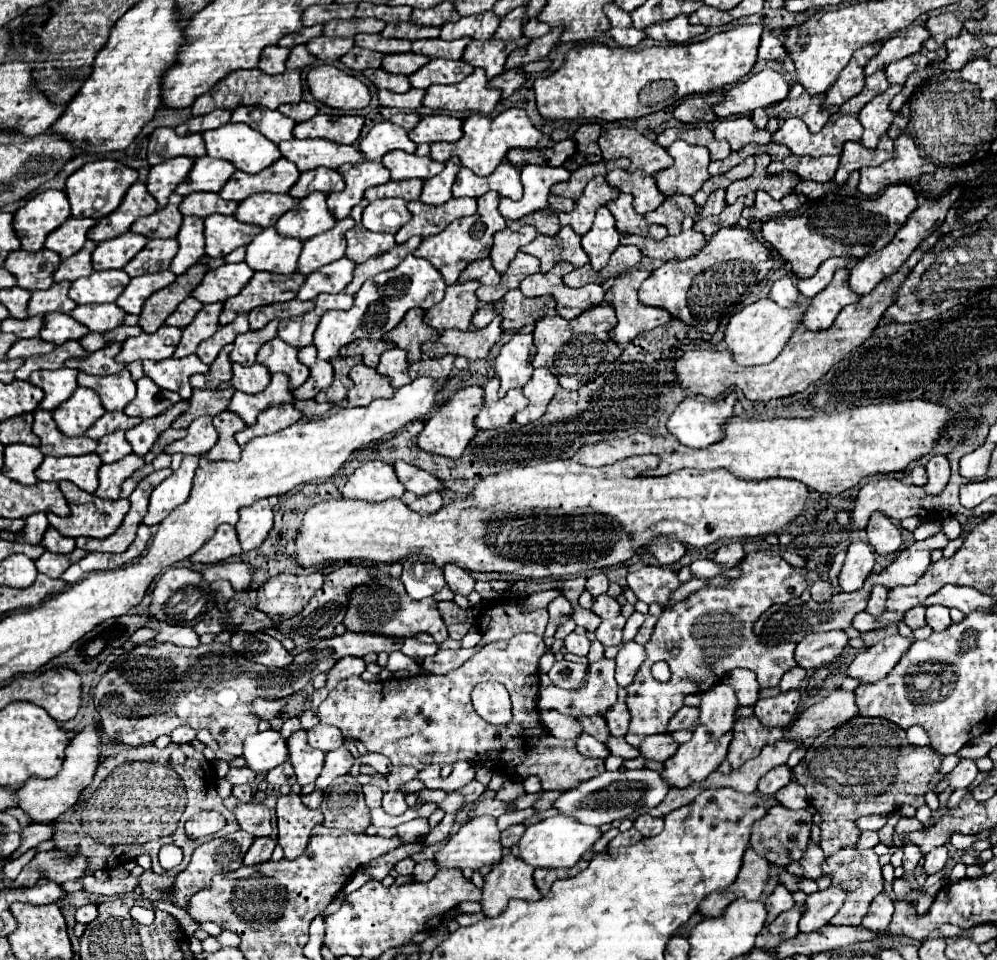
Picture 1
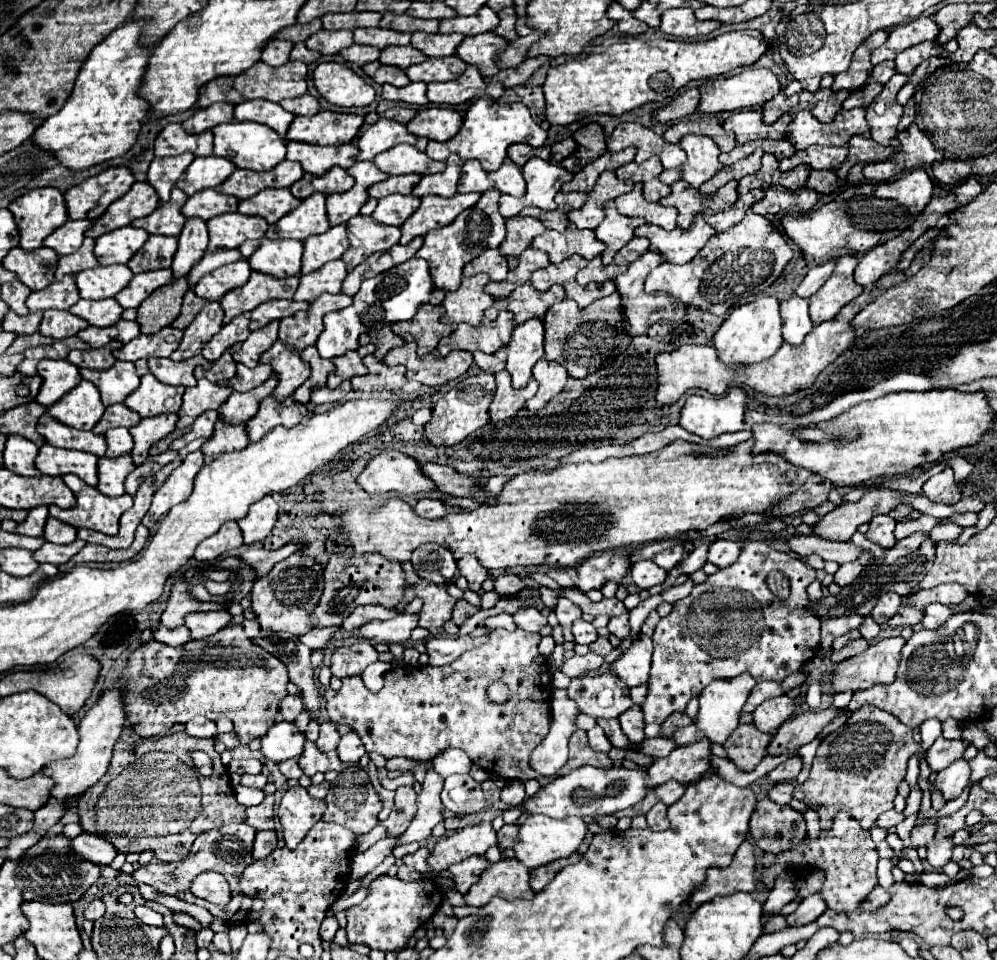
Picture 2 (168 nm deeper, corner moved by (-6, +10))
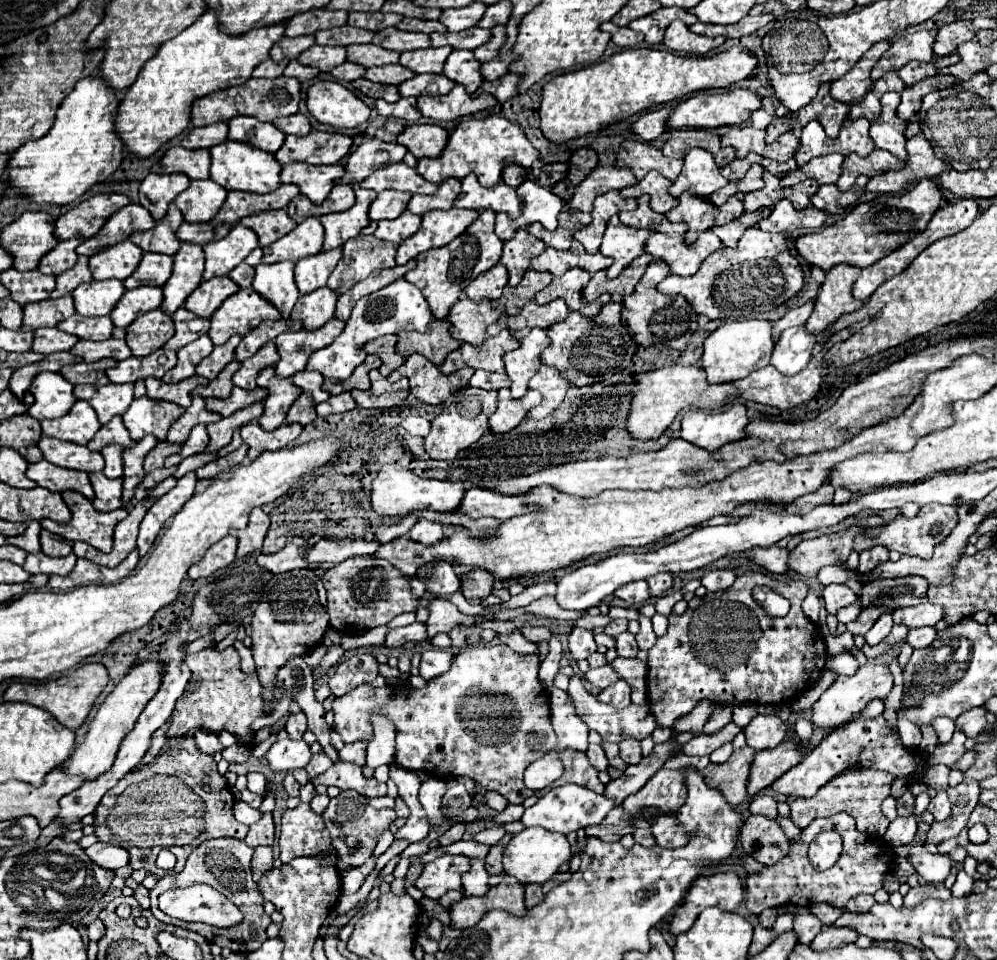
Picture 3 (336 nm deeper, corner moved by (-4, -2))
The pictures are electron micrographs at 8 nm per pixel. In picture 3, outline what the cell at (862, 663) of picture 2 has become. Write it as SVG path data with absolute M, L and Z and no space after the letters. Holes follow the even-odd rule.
M866 663L858 669L858 673L854 677L844 677L840 675L838 681L828 687L820 699L814 703L812 707L812 723L820 729L836 729L842 723L850 721L854 715L858 715L872 699L884 699L892 689L892 673L886 665L878 665L878 663Z

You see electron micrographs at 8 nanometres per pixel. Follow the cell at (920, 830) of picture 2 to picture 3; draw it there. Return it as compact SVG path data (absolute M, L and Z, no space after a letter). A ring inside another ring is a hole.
M964 779L960 785L948 789L950 801L954 801L952 815L942 823L932 823L924 843L926 851L936 853L936 847L940 841L956 837L966 827L970 813L978 805L978 795L980 795L980 787L978 787L978 781L974 779Z

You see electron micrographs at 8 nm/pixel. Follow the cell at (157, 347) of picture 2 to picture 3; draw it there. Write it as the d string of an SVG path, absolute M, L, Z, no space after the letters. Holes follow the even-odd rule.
M158 349L148 357L130 357L120 361L116 367L108 369L108 379L112 383L136 383L138 379L156 377L162 379L166 371L176 365L176 353Z

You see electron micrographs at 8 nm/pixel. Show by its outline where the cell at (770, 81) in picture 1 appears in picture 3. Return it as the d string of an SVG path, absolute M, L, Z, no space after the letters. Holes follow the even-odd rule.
M728 89L728 91L716 91L706 93L700 91L688 101L678 103L672 113L666 119L668 129L682 129L682 127L694 127L694 129L714 129L722 125L740 125L750 119L750 113L760 109L760 97L756 97L748 89Z

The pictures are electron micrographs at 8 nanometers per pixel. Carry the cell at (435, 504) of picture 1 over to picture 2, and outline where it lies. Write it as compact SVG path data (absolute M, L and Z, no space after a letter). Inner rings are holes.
M424 497L424 499L418 499L418 503L414 505L414 511L426 519L440 519L446 515L446 505L440 499Z

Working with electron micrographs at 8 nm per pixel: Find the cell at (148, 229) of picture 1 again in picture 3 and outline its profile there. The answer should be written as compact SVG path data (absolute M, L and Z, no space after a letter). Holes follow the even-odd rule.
M172 203L168 207L168 213L164 219L160 219L150 231L136 231L130 235L130 241L136 243L142 251L152 253L164 253L164 255L176 255L180 249L180 241L176 239L176 231L182 225L184 217L180 209Z

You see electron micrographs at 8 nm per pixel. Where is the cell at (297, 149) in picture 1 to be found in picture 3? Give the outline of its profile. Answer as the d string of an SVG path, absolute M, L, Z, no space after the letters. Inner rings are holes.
M288 163L282 167L280 183L294 183L300 187L300 193L306 195L312 203L320 205L334 183L344 175L342 165L308 165L308 163Z

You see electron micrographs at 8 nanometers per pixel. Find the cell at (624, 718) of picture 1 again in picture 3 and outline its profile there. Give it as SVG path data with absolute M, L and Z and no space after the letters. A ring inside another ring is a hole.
M632 737L624 739L624 741L620 743L620 757L624 759L626 765L636 765L636 763L640 763L640 759L642 759L640 741L638 741L638 739L632 739Z

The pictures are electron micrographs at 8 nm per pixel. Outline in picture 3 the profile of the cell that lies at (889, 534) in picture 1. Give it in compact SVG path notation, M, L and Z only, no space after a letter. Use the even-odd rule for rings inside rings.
M872 547L860 553L860 565L858 565L858 573L870 573L872 569L876 569L876 565L888 561L888 549L886 547Z

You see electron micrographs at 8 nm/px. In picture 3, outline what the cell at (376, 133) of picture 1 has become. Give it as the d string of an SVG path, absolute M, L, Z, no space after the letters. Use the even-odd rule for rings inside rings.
M368 139L366 143L362 143L354 153L350 153L344 169L344 177L340 179L340 183L344 185L354 185L364 181L372 171L390 165L390 163L398 163L402 161L402 157L406 155L408 149L404 149L398 143L384 143L378 139Z

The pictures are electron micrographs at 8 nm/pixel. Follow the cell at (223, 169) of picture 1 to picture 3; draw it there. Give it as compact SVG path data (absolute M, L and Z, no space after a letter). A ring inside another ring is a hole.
M204 179L204 181L192 181L190 187L184 193L180 193L174 203L182 211L184 221L208 223L220 211L226 195L228 195L226 189L222 189L210 179Z

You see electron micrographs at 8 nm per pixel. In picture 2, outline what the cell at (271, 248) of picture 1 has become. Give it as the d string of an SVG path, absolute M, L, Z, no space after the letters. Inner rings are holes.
M262 237L260 247L250 257L250 267L272 277L290 277L300 275L300 257L302 241L270 241L268 237Z

